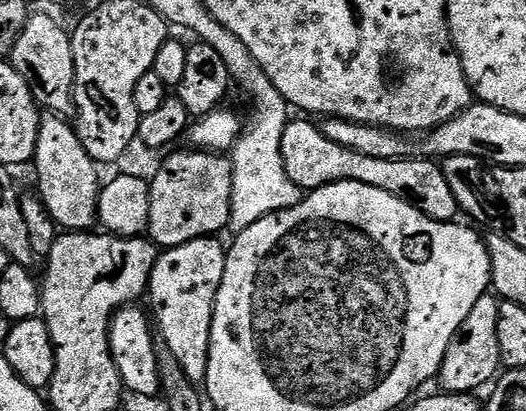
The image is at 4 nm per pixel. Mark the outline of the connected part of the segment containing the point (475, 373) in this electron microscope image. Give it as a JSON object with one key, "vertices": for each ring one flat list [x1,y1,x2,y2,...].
{"vertices":[[487,293,472,305,472,313,464,317,464,325,452,337,452,345,448,345,448,353,444,353,444,361,436,376,437,382,442,382,441,390,452,395,468,395,478,393,487,383,495,382,502,367,500,357,500,340,496,334,500,317,500,302,493,294]]}

